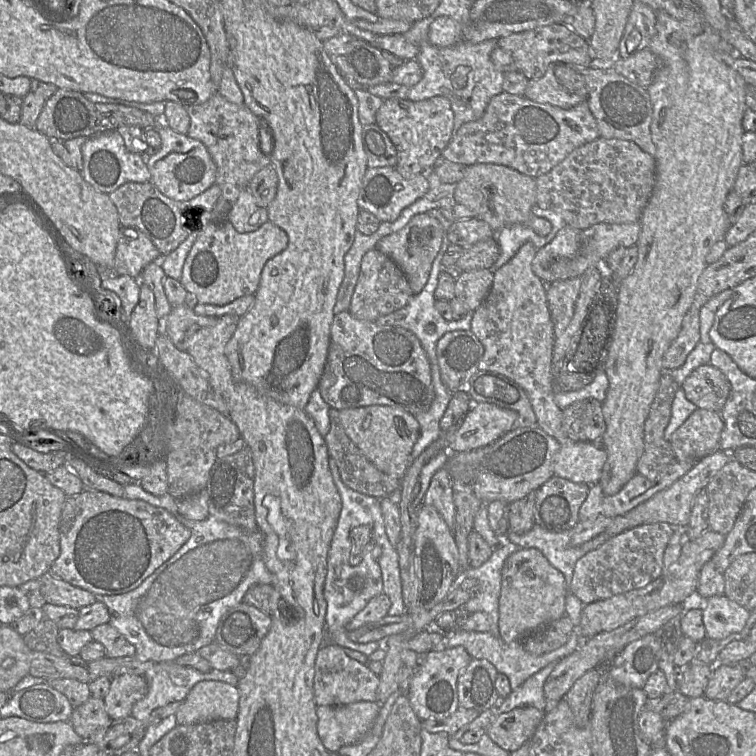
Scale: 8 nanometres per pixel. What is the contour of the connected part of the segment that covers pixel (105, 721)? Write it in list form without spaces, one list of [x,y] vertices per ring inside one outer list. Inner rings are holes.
[[[90,697],[85,703],[73,709],[70,724],[75,733],[88,740],[94,732],[106,728],[112,722],[105,711],[104,700]]]

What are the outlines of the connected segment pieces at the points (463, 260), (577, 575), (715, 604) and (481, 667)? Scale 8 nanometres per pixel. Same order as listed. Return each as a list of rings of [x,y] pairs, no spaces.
[[[488,238],[464,248],[456,267],[462,272],[491,269],[499,254],[500,249],[495,238]]]
[[[665,522],[644,524],[610,537],[577,560],[571,592],[584,605],[647,586],[662,575],[664,553],[676,528]]]
[[[724,594],[702,601],[702,612],[706,637],[711,639],[724,639],[740,632],[750,616],[749,610]]]
[[[472,659],[465,669],[458,676],[457,694],[460,708],[474,709],[479,713],[496,706],[500,701],[495,687],[495,680],[498,671],[488,660]]]

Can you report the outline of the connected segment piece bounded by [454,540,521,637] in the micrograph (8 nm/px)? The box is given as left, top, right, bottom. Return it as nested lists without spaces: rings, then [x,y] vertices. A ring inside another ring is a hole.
[[[501,540],[486,562],[478,568],[462,569],[454,581],[455,587],[458,587],[465,577],[477,580],[477,585],[468,591],[471,595],[469,601],[458,612],[460,617],[474,612],[486,613],[491,624],[490,632],[497,637],[500,637],[498,620],[502,568],[505,560],[520,549],[518,545],[510,541]]]

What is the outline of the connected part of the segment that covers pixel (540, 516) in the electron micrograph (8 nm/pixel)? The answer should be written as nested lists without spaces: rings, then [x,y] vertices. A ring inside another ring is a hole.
[[[552,475],[536,491],[534,524],[551,531],[571,530],[579,521],[579,510],[590,486]]]

